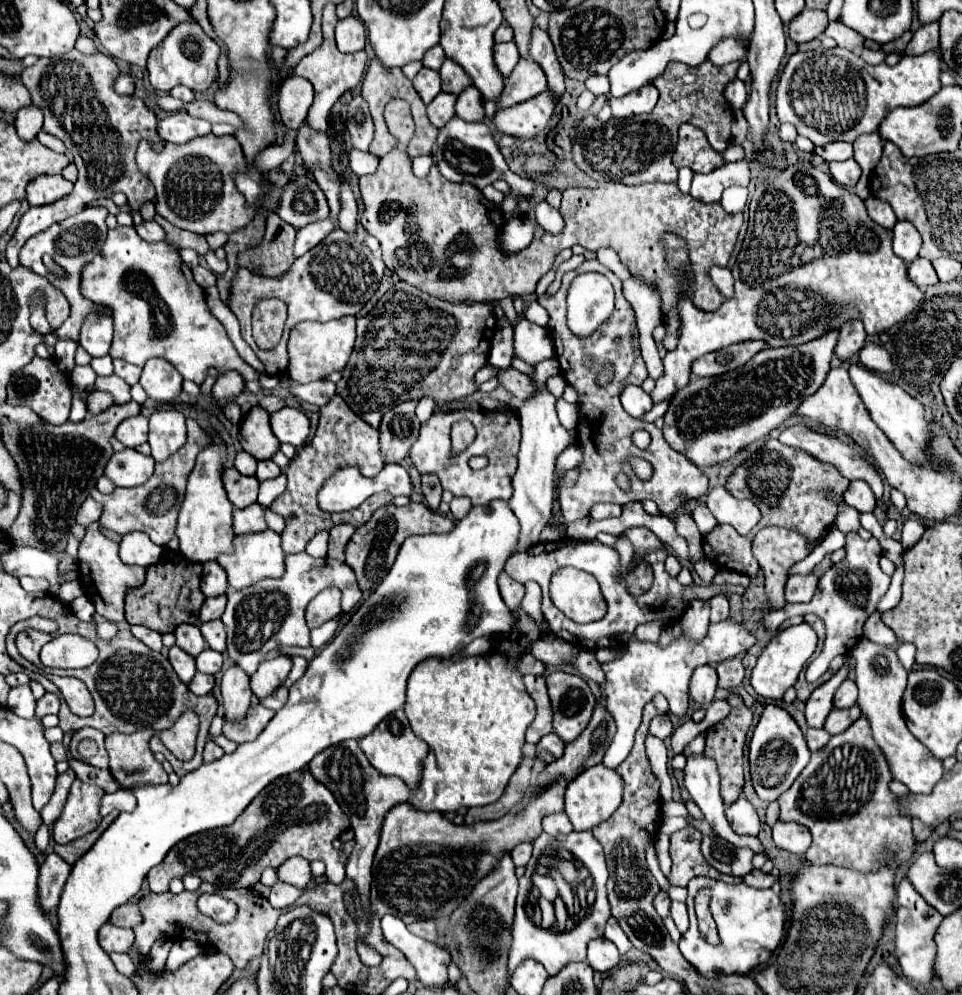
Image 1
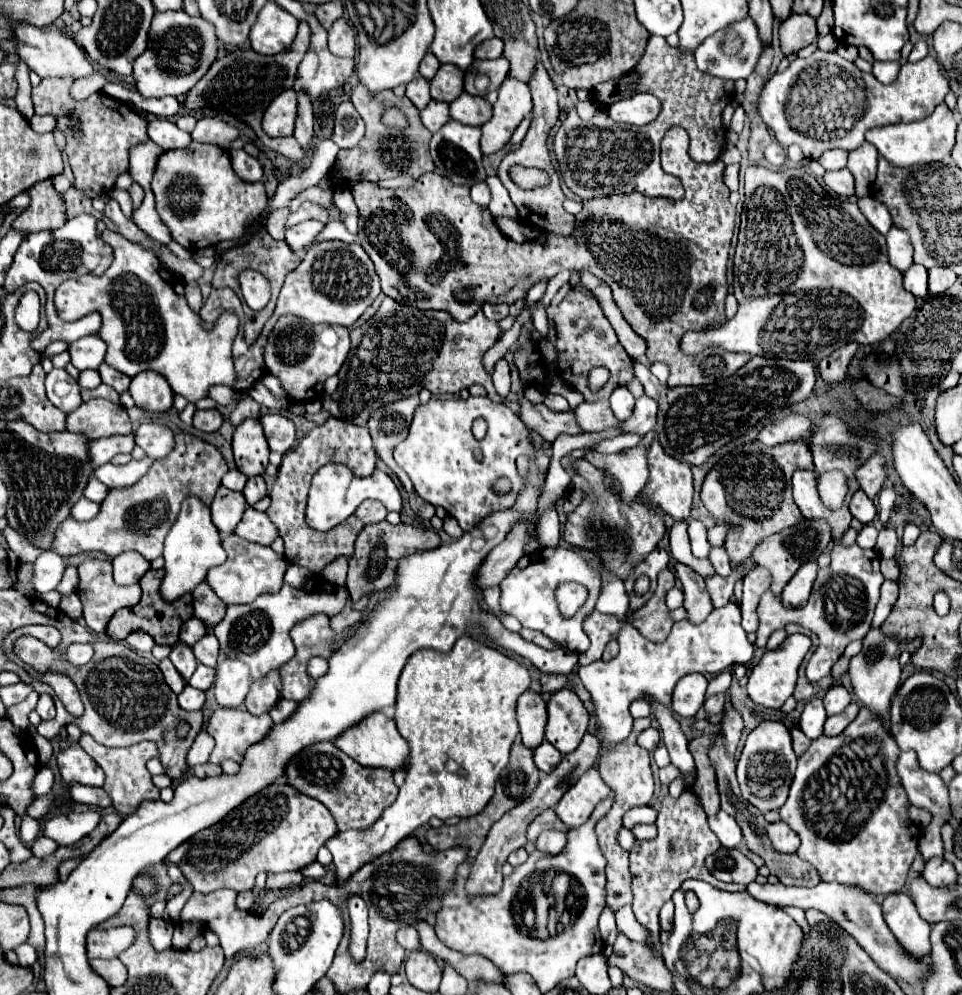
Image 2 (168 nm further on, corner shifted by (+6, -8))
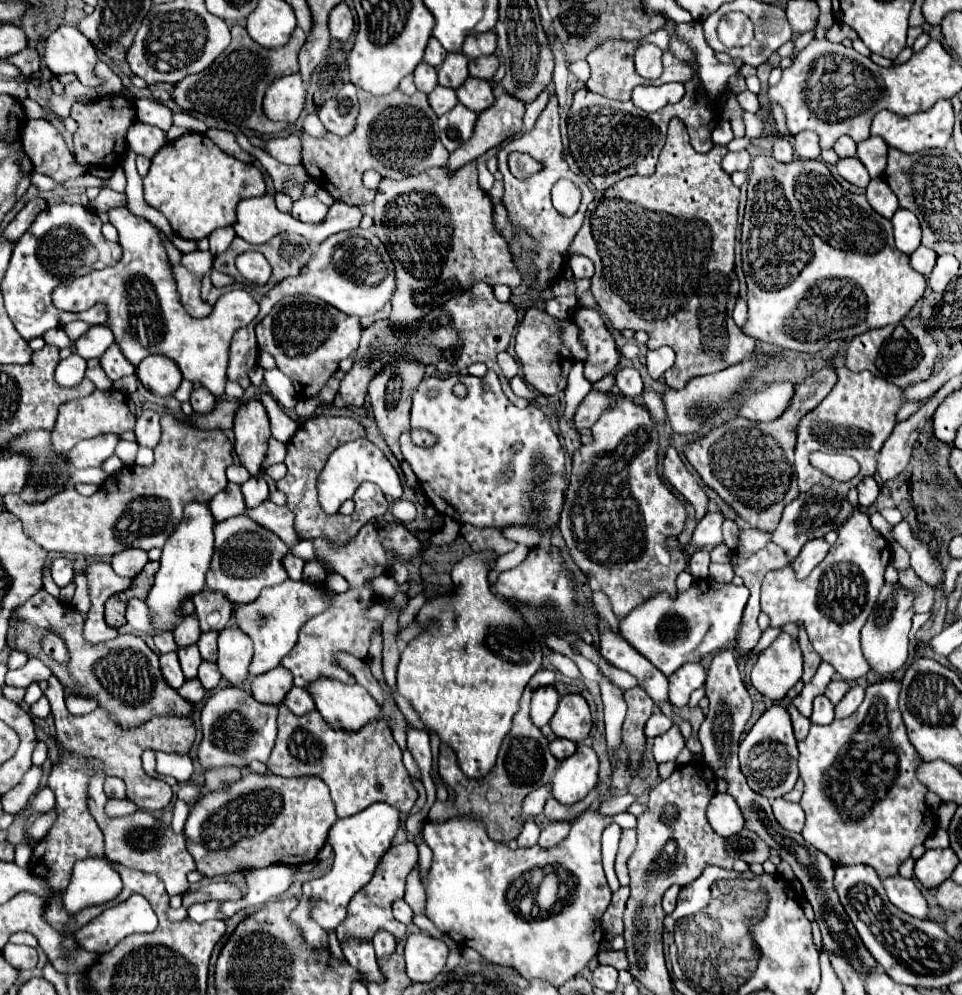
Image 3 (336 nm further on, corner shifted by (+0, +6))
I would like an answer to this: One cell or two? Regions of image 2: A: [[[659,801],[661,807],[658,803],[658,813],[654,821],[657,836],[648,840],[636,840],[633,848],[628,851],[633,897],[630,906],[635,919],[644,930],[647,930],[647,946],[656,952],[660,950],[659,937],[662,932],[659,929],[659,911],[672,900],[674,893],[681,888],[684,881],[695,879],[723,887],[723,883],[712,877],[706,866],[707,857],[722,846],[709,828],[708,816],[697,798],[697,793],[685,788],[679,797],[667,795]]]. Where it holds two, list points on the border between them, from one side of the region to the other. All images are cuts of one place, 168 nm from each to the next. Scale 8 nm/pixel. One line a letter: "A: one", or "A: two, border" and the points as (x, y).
A: one

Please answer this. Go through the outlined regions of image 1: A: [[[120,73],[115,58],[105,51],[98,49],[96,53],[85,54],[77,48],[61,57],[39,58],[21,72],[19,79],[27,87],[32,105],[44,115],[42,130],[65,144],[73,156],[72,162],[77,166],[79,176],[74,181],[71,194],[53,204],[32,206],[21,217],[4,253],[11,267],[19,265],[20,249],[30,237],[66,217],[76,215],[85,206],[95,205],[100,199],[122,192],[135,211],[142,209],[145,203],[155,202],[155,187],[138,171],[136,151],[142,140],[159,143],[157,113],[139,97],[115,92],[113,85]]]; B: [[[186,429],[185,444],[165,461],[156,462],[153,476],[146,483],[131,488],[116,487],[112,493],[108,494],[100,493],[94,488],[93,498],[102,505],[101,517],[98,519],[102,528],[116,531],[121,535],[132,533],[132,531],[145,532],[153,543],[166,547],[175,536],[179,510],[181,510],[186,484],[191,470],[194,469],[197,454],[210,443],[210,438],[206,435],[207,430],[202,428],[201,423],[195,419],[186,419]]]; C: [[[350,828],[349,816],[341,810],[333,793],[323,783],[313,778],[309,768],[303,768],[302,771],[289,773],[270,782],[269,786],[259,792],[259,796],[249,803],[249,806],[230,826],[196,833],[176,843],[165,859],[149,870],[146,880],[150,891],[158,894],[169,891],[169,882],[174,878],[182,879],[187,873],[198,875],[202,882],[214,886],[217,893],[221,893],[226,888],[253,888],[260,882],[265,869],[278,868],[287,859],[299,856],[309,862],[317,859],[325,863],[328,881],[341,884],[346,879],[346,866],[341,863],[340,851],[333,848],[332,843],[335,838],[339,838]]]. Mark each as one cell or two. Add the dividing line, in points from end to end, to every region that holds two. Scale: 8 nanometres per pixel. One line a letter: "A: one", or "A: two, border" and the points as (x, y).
A: one
B: one
C: one

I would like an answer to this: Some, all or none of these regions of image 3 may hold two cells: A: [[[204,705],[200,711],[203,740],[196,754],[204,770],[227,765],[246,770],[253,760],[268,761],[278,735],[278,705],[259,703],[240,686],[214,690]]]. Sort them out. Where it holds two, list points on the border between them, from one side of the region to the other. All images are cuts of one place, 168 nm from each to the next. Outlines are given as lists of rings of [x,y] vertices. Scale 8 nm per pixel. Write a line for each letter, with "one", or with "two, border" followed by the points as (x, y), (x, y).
A: one

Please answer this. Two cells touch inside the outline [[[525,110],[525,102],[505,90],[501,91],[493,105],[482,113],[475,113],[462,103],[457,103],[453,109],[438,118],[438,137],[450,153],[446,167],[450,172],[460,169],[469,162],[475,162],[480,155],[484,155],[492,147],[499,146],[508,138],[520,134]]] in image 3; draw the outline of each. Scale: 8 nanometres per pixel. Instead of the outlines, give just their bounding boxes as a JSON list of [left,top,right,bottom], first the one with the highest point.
[[446,90,526,172],[438,103,478,153]]

